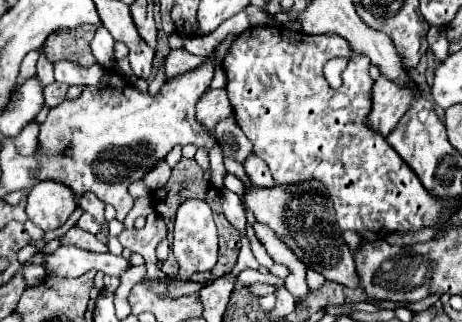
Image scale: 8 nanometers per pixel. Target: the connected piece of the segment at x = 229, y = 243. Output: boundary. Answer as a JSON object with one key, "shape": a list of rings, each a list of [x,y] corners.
{"shape":[[[218,198],[218,210],[214,210],[214,220],[218,222],[218,238],[220,238],[220,250],[218,250],[218,262],[210,272],[204,274],[194,274],[190,280],[192,282],[212,282],[220,276],[224,276],[226,272],[232,270],[232,266],[236,264],[238,252],[240,252],[240,232],[224,218],[222,214],[222,206],[220,206],[220,198]]]}

